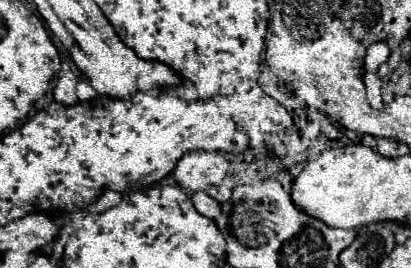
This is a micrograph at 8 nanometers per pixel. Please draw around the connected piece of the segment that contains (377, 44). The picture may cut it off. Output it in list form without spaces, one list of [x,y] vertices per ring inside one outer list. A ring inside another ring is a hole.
[[[374,40],[366,52],[364,52],[364,64],[366,68],[376,68],[378,64],[382,64],[390,54],[390,46],[386,40]]]

